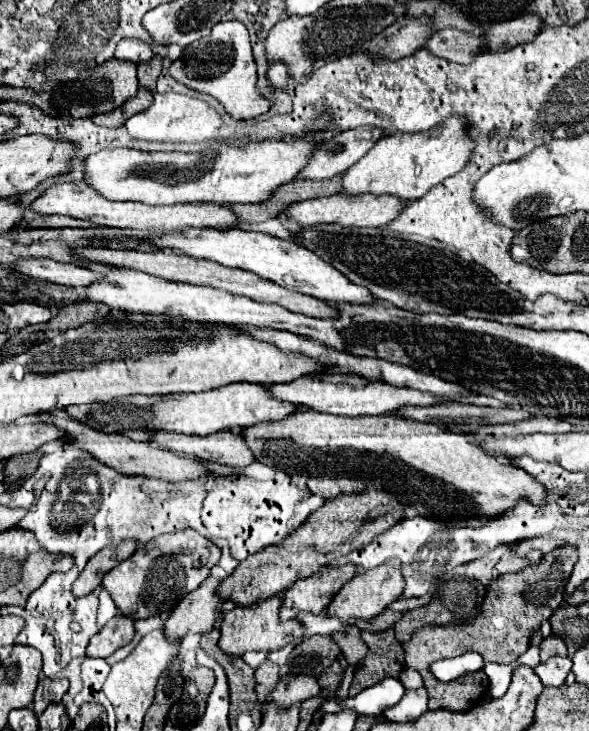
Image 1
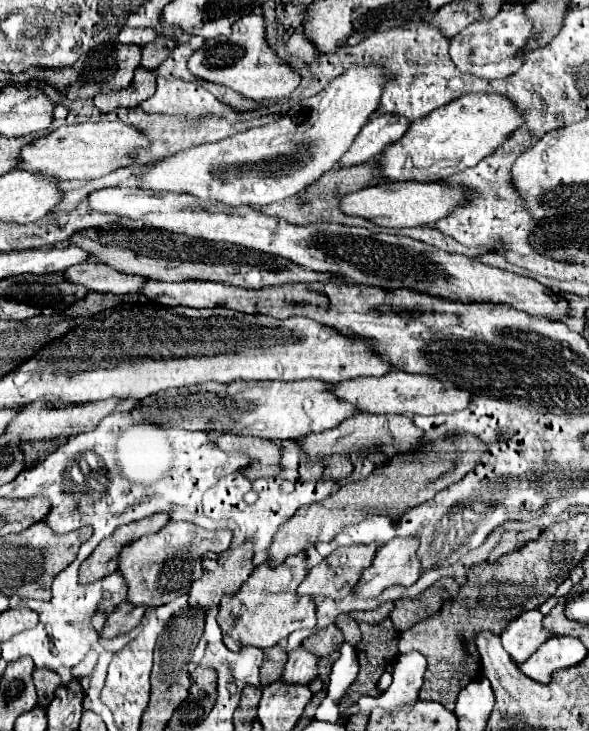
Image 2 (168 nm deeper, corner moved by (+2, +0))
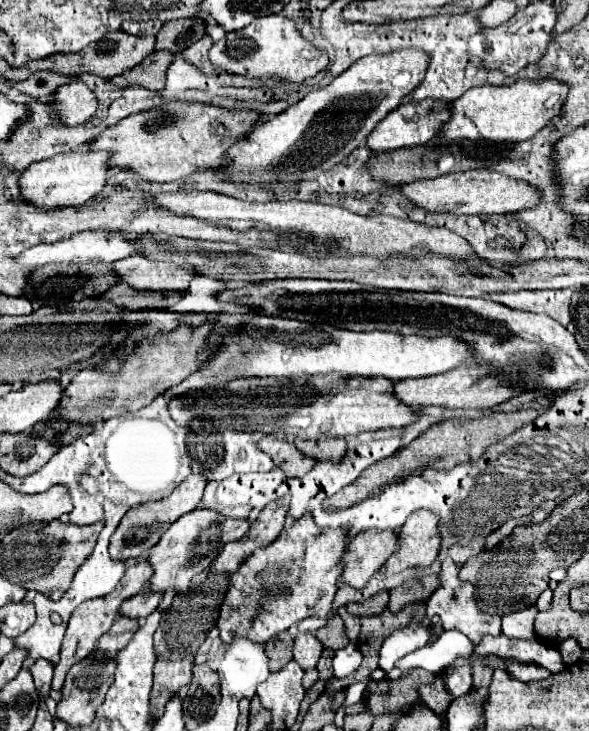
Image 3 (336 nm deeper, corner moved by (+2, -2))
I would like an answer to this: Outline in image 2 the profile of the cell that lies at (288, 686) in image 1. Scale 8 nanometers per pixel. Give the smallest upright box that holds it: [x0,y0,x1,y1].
[282,647,318,685]

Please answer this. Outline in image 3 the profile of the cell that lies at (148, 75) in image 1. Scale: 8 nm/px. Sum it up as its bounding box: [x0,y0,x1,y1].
[154,19,204,53]

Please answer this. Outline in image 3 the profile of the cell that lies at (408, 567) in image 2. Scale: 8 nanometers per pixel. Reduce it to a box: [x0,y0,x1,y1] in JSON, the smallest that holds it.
[380,511,440,575]

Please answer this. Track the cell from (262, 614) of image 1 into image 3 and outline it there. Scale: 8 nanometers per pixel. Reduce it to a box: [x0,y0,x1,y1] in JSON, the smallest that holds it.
[218,515,346,643]

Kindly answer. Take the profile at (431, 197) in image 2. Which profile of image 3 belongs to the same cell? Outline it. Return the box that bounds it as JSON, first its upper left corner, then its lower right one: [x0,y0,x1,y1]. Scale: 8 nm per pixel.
[400,171,538,215]

